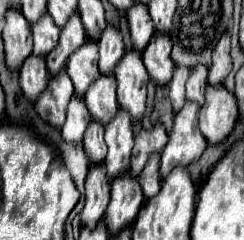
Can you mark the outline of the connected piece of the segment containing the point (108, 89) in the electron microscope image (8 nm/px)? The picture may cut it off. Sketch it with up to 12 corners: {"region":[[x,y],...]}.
{"region":[[101,75],[83,97],[103,125],[117,111],[115,79]]}

